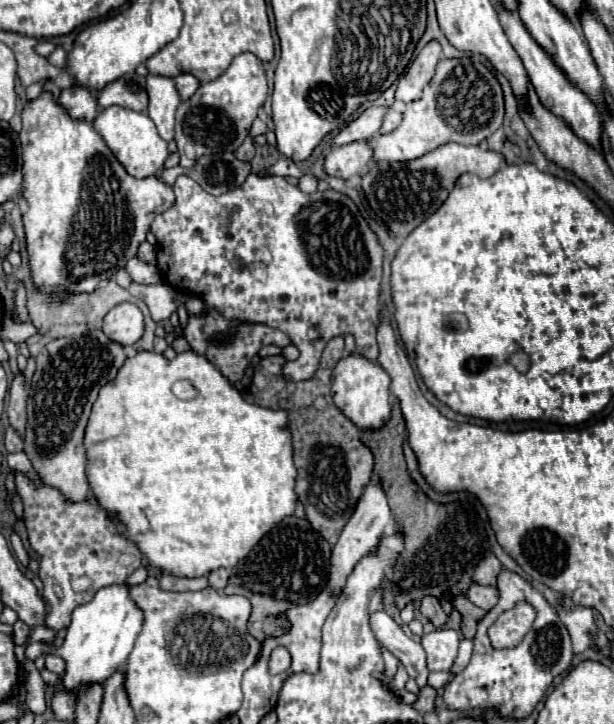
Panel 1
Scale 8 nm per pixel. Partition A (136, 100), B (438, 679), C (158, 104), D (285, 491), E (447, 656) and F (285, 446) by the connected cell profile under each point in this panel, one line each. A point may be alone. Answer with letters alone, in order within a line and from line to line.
A
B
C
D F
E

